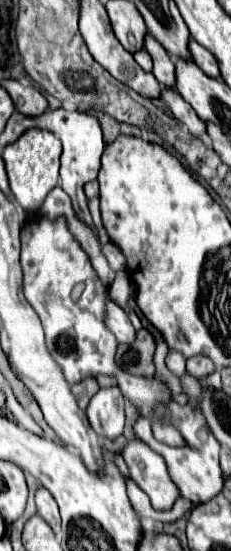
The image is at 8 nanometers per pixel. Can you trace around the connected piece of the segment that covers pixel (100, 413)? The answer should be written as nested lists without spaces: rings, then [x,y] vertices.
[[[117,386],[101,388],[89,402],[87,418],[93,430],[101,438],[117,438],[123,434],[125,426],[125,410],[123,410],[123,394]]]

